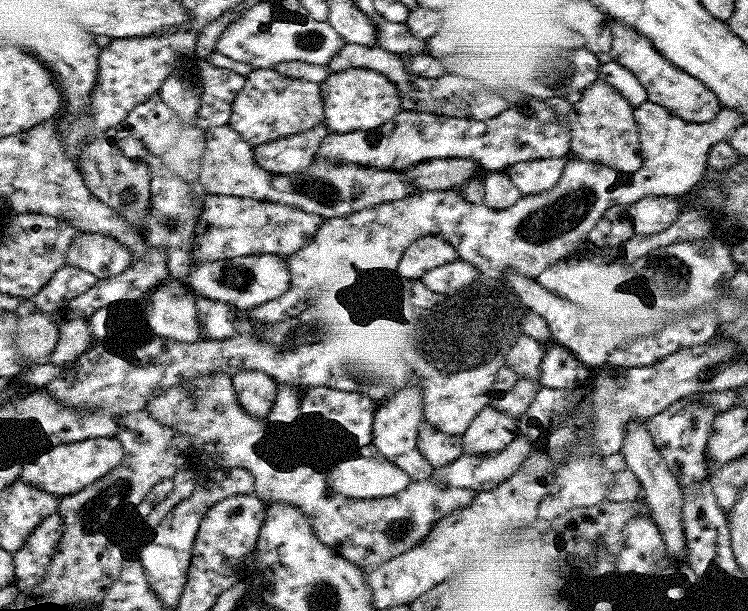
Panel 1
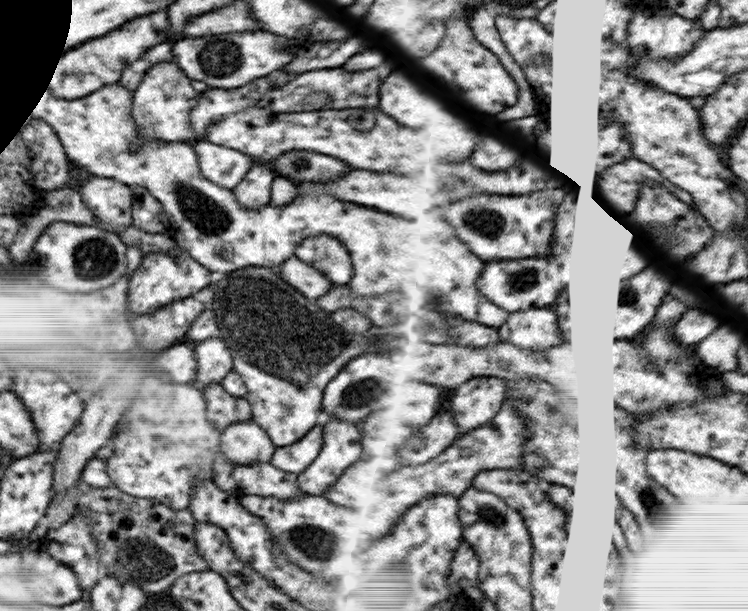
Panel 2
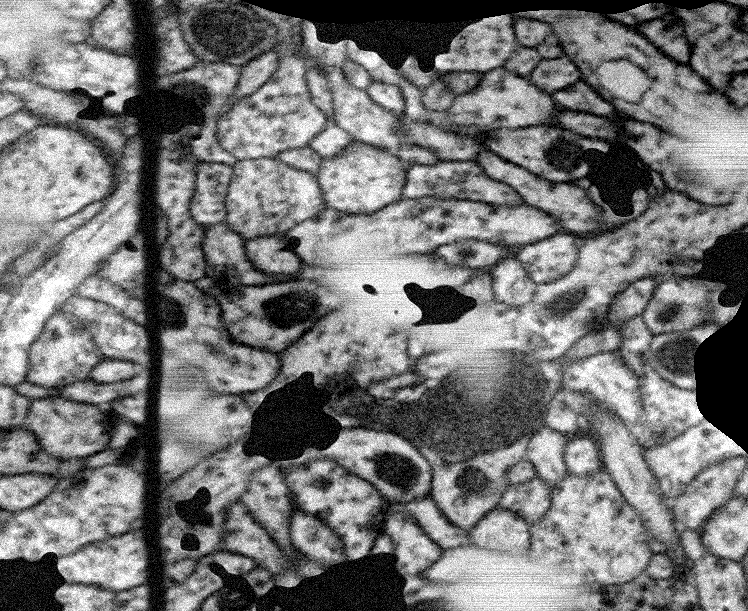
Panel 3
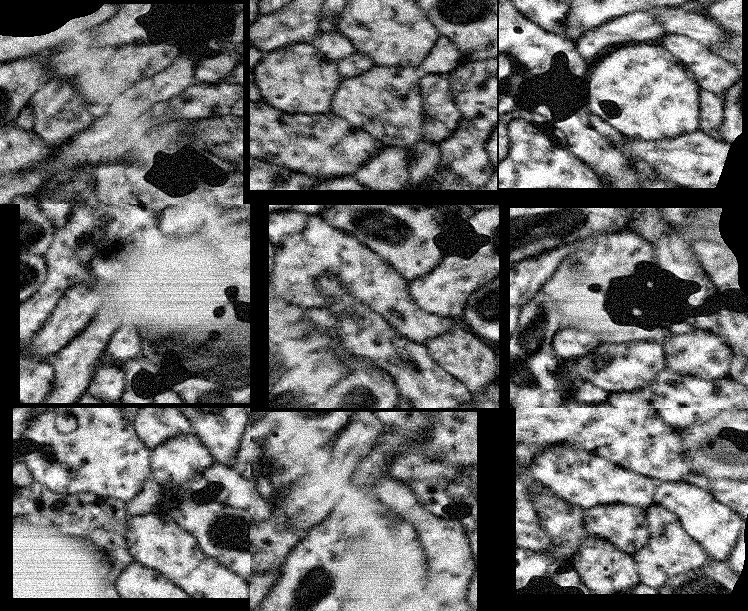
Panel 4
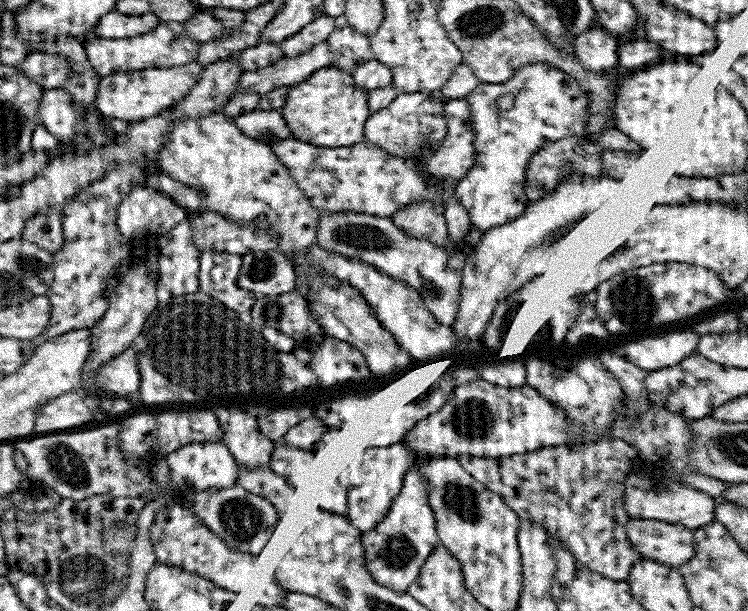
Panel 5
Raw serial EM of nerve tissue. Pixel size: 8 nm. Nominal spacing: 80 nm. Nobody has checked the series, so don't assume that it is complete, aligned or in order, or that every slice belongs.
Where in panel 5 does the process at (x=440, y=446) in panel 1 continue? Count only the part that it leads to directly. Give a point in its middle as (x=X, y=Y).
(x=276, y=423)

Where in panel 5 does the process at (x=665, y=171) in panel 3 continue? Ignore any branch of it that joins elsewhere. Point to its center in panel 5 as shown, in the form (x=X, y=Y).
(x=0, y=124)

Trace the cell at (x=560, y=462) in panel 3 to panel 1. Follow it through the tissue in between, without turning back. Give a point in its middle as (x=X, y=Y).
(x=524, y=358)

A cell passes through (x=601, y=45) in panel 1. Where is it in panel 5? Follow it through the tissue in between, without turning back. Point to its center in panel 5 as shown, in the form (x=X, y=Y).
(x=114, y=26)

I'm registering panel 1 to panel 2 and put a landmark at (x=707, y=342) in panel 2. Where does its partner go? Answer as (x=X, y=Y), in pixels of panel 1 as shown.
(x=87, y=336)

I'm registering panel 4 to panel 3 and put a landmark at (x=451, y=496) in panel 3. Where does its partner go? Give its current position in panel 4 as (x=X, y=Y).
(x=232, y=414)

